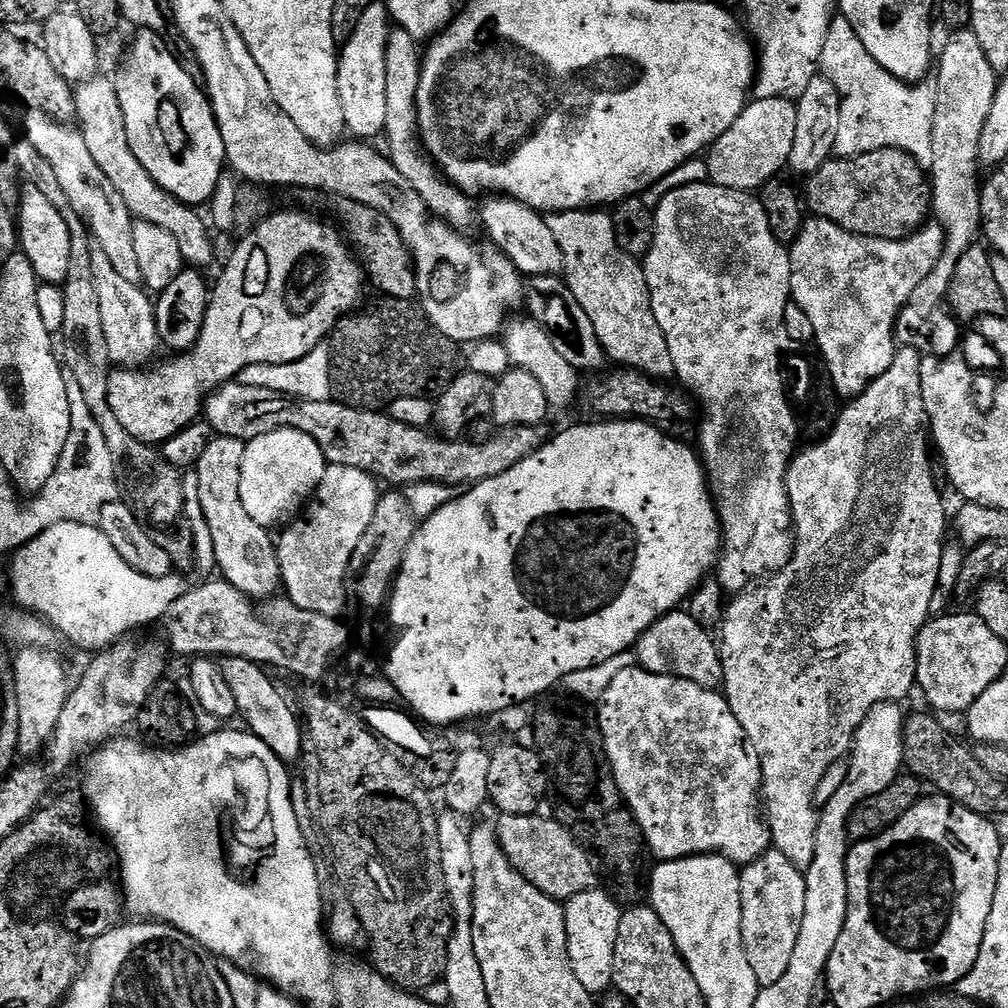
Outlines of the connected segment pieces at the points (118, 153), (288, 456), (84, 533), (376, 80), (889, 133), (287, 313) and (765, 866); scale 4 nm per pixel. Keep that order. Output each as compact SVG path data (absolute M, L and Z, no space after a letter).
M101 74L93 75L92 79L85 80L75 89L76 114L80 133L91 137L92 132L100 132L86 142L86 150L90 150L94 162L98 162L98 170L110 178L114 190L122 194L122 202L126 202L129 212L137 221L145 220L162 230L166 230L178 242L178 250L182 252L185 265L200 266L212 260L212 240L208 237L209 225L205 217L199 216L195 207L183 204L176 200L169 192L162 190L150 174L146 174L146 166L134 158L134 150L130 150L130 142L126 134L126 122L122 114L122 106L118 102L116 85Z
M283 428L247 441L240 483L246 514L250 514L258 526L269 530L287 525L312 499L316 487L322 482L325 467L322 450L310 434Z
M64 522L50 526L41 536L34 537L11 557L12 596L19 607L44 617L61 637L80 648L107 650L123 641L127 632L143 624L163 621L174 602L186 590L186 583L179 573L173 572L159 580L135 572L122 555L114 550L106 534L96 524Z
M373 2L354 26L354 32L338 52L338 98L342 102L345 129L353 137L372 142L386 126L386 48L393 25L388 7Z
M839 14L832 17L830 30L826 34L826 46L822 46L822 58L819 71L834 84L840 95L840 117L838 118L838 142L835 155L840 158L861 156L883 148L900 148L916 159L921 168L931 169L934 158L932 145L932 127L934 126L934 110L936 109L936 86L932 82L909 82L894 78L862 46L862 38L850 26L845 16Z
M273 211L232 252L220 281L210 292L206 318L198 342L188 352L173 355L172 360L147 370L120 368L113 371L108 383L110 410L122 425L122 430L143 444L163 446L172 436L197 423L205 400L223 384L235 381L240 372L256 364L284 364L306 358L323 345L328 324L341 316L344 308L352 308L360 297L364 269L350 251L345 237L328 224L307 216L304 212Z
M769 850L754 862L743 865L740 872L742 898L742 942L750 970L761 988L774 986L790 967L798 933L802 931L802 917L806 914L806 875L786 858L786 854Z

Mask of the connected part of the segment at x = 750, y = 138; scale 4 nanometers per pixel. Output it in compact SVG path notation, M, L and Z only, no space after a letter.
M784 98L753 99L744 113L707 149L708 176L720 188L755 193L767 180L777 179L788 168L790 150L794 150L794 129L798 126L795 103Z

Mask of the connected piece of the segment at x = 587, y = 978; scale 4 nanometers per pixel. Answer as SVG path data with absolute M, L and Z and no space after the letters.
M599 887L578 894L564 904L570 966L574 966L574 974L578 977L578 982L582 982L582 986L586 986L586 990L590 993L604 994L613 987L614 950L618 942L621 915L621 905L613 900L608 891Z

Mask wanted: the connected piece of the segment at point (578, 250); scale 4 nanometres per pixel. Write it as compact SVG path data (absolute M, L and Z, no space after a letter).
M604 210L558 212L549 215L546 223L564 259L562 279L567 284L570 294L578 298L578 306L582 306L590 322L594 322L594 334L598 334L598 342L604 347L605 357L609 361L617 360L617 365L630 368L633 372L642 372L653 380L671 381L676 375L674 358L670 358L670 346L666 346L666 338L654 318L641 261L626 254L622 246L618 246L616 227L611 215Z

